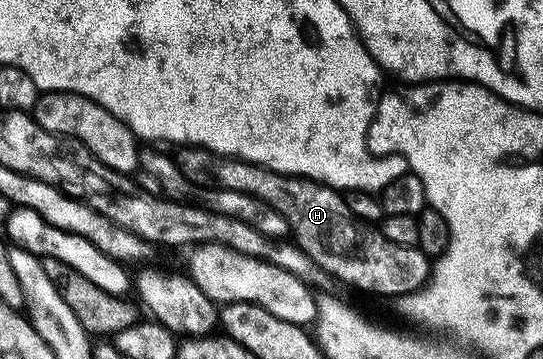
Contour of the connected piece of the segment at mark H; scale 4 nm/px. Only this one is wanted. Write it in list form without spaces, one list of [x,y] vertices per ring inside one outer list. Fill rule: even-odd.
[[[185,145],[177,148],[175,152],[176,166],[182,171],[182,175],[186,175],[186,179],[190,179],[192,186],[211,186],[215,182],[221,189],[242,191],[242,195],[257,197],[274,207],[274,211],[278,211],[278,215],[286,219],[291,240],[302,251],[306,251],[310,259],[314,259],[321,274],[328,276],[329,273],[330,276],[337,277],[338,280],[345,281],[364,293],[377,293],[378,296],[389,299],[412,293],[427,281],[430,272],[429,257],[416,247],[401,247],[399,243],[386,239],[386,235],[382,235],[382,231],[375,224],[358,219],[358,215],[354,215],[354,211],[350,211],[350,207],[344,202],[344,193],[337,191],[333,186],[310,177],[292,177],[283,171],[267,169],[257,162],[244,161],[235,155],[217,155],[209,149],[200,149],[197,145]]]

